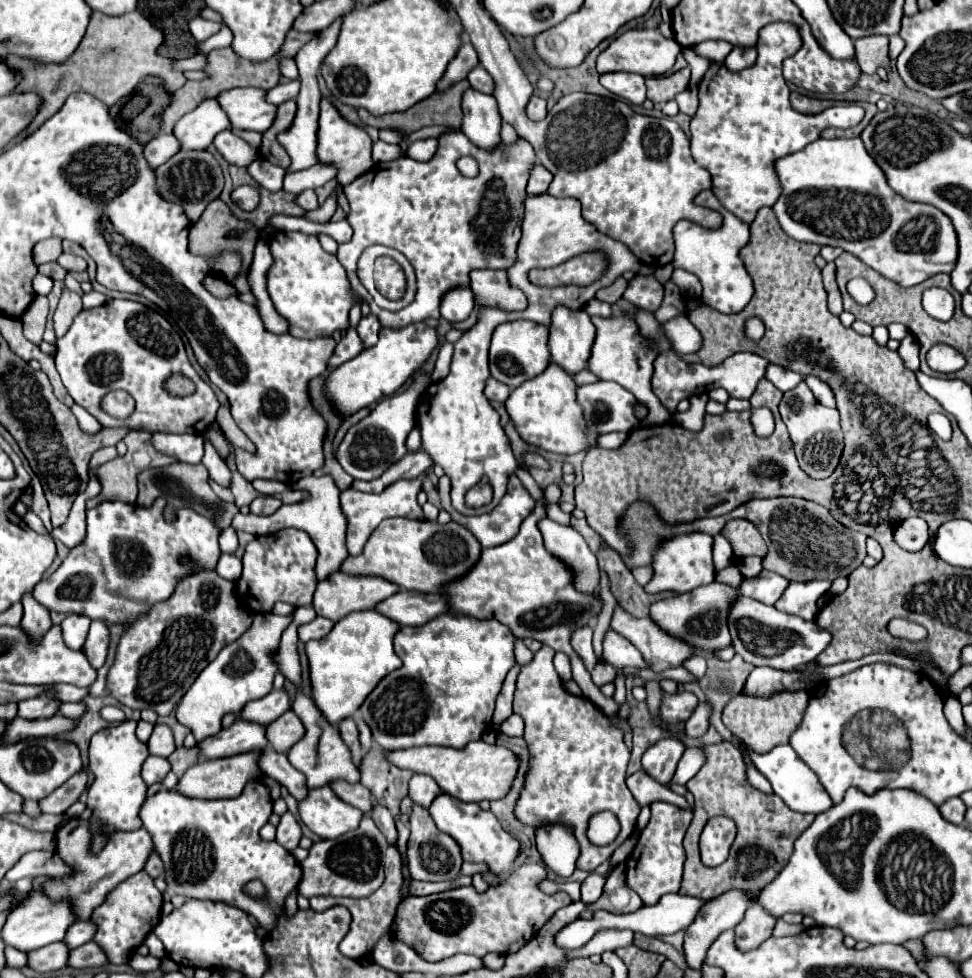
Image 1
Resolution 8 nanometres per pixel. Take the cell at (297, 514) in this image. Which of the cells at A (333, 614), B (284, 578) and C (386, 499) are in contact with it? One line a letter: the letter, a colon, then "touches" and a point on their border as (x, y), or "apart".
A: touches (329, 575)
B: touches (309, 538)
C: touches (346, 523)

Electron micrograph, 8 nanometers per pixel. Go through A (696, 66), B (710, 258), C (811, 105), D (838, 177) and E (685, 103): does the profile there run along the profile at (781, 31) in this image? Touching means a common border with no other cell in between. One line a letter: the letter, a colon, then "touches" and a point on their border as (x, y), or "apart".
A: touches (704, 74)
B: touches (727, 209)
C: touches (804, 112)
D: touches (776, 170)
E: touches (699, 100)

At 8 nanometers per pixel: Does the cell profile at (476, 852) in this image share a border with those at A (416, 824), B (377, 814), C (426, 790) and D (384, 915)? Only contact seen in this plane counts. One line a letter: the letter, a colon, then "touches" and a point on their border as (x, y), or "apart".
A: touches (445, 832)
B: apart
C: touches (433, 799)
D: apart

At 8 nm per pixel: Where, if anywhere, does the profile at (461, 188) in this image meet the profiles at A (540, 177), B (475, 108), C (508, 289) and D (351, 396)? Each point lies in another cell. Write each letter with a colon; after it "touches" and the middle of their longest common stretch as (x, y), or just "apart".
A: touches (528, 178)
B: touches (475, 144)
C: touches (481, 269)
D: touches (402, 326)

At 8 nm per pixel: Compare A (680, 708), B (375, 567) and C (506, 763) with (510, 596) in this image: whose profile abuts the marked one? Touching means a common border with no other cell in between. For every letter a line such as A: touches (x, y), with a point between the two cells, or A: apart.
A: apart
B: touches (464, 574)
C: apart

